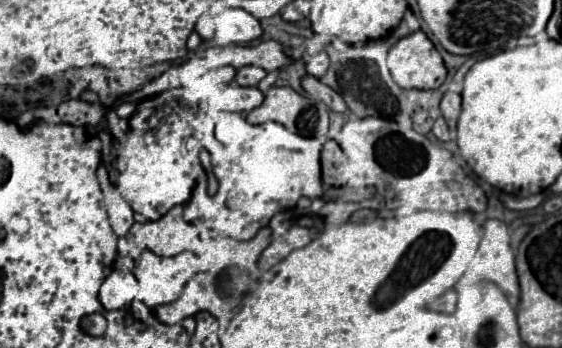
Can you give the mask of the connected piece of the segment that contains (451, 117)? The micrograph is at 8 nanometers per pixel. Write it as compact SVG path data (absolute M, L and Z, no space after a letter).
M447 91L447 93L443 95L443 99L441 99L439 109L441 109L443 119L449 123L449 129L455 131L457 117L459 117L459 113L461 113L461 95L459 95L459 93Z

